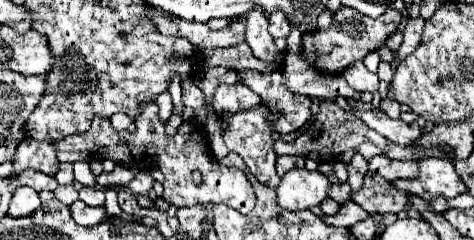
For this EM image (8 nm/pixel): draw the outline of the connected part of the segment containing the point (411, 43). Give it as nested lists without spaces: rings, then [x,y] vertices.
[[[410,17],[410,19],[406,21],[404,41],[402,41],[400,49],[396,51],[396,59],[404,59],[406,55],[410,55],[410,53],[420,45],[422,31],[424,31],[424,19],[422,19],[422,17]]]

